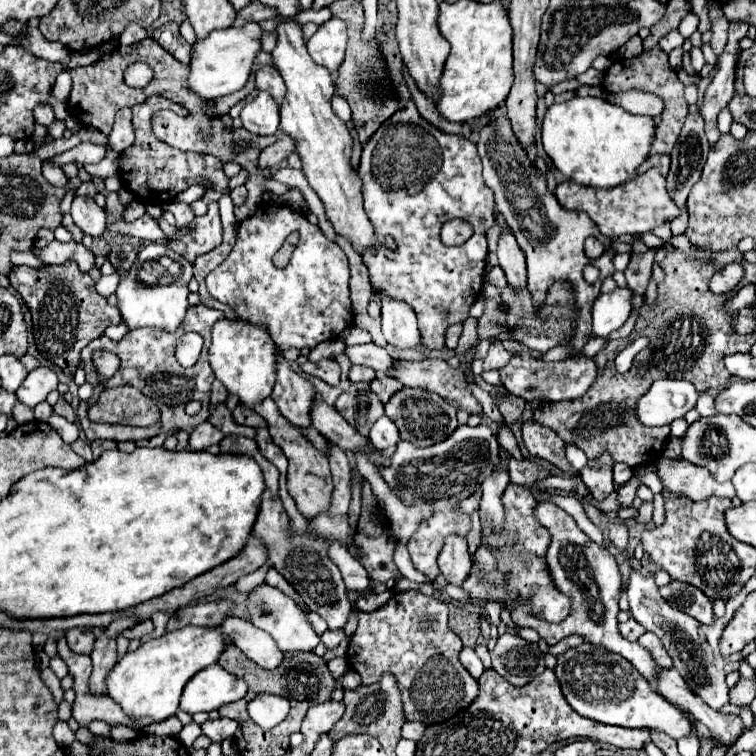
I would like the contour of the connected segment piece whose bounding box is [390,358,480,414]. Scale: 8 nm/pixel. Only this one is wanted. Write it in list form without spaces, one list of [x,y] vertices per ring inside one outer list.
[[[422,360],[422,362],[396,362],[390,372],[392,378],[400,380],[404,386],[422,388],[434,392],[442,398],[450,398],[456,406],[464,408],[470,414],[480,414],[480,406],[468,390],[464,374],[458,368],[450,368],[444,360]]]

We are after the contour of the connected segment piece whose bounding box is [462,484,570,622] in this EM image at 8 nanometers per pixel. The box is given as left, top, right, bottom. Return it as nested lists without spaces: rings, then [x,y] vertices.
[[[508,484],[502,494],[502,506],[504,506],[504,526],[502,532],[494,534],[494,530],[482,528],[482,540],[478,550],[474,552],[470,574],[466,576],[466,582],[462,582],[462,590],[468,594],[468,600],[474,606],[484,606],[486,602],[502,602],[502,598],[530,598],[530,606],[534,608],[534,614],[538,618],[544,618],[546,622],[562,622],[566,614],[570,614],[570,598],[562,594],[560,590],[554,590],[554,582],[550,582],[550,570],[546,570],[546,550],[550,544],[550,532],[542,528],[542,524],[534,518],[534,506],[538,506],[538,500],[534,498],[532,490],[518,484]]]

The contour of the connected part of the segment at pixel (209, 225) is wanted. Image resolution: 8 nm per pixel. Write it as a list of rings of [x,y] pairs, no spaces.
[[[208,204],[208,214],[196,216],[190,226],[178,230],[168,242],[168,248],[184,256],[188,262],[214,250],[222,244],[222,224],[218,216],[218,204]]]

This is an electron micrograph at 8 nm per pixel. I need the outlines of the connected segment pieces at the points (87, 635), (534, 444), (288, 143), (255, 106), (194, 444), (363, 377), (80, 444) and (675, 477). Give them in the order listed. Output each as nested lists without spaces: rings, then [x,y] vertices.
[[[70,628],[66,632],[66,640],[68,646],[74,654],[90,654],[96,636],[92,634],[92,630],[84,630],[84,628]]]
[[[528,420],[522,424],[522,438],[532,456],[544,458],[564,472],[572,472],[572,466],[564,454],[564,442],[558,438],[558,434],[554,434],[554,430]]]
[[[282,134],[276,144],[272,144],[272,146],[268,146],[268,148],[262,150],[260,160],[258,160],[258,168],[260,168],[260,170],[264,170],[264,168],[274,170],[282,160],[288,158],[288,154],[290,154],[292,150],[294,150],[292,138],[290,138],[288,134]]]
[[[260,92],[252,102],[248,102],[240,112],[242,124],[248,132],[270,136],[278,132],[280,116],[278,116],[278,104],[274,98],[266,92]]]
[[[202,422],[190,434],[190,448],[192,450],[206,450],[214,444],[220,444],[222,438],[224,438],[224,434],[216,426],[212,426],[210,422]]]
[[[352,366],[350,374],[348,374],[350,382],[370,382],[370,380],[374,380],[374,376],[376,376],[376,372],[370,370],[368,366]]]
[[[76,440],[74,444],[72,444],[72,450],[76,452],[76,454],[80,454],[86,462],[92,462],[94,458],[92,458],[92,450],[90,450],[90,442],[86,442],[86,440]]]
[[[660,458],[658,476],[662,478],[662,484],[666,490],[674,494],[682,494],[690,500],[704,500],[710,496],[722,496],[722,498],[734,498],[734,486],[732,482],[716,482],[708,470],[702,470],[700,466],[694,466],[686,460],[668,460]]]

